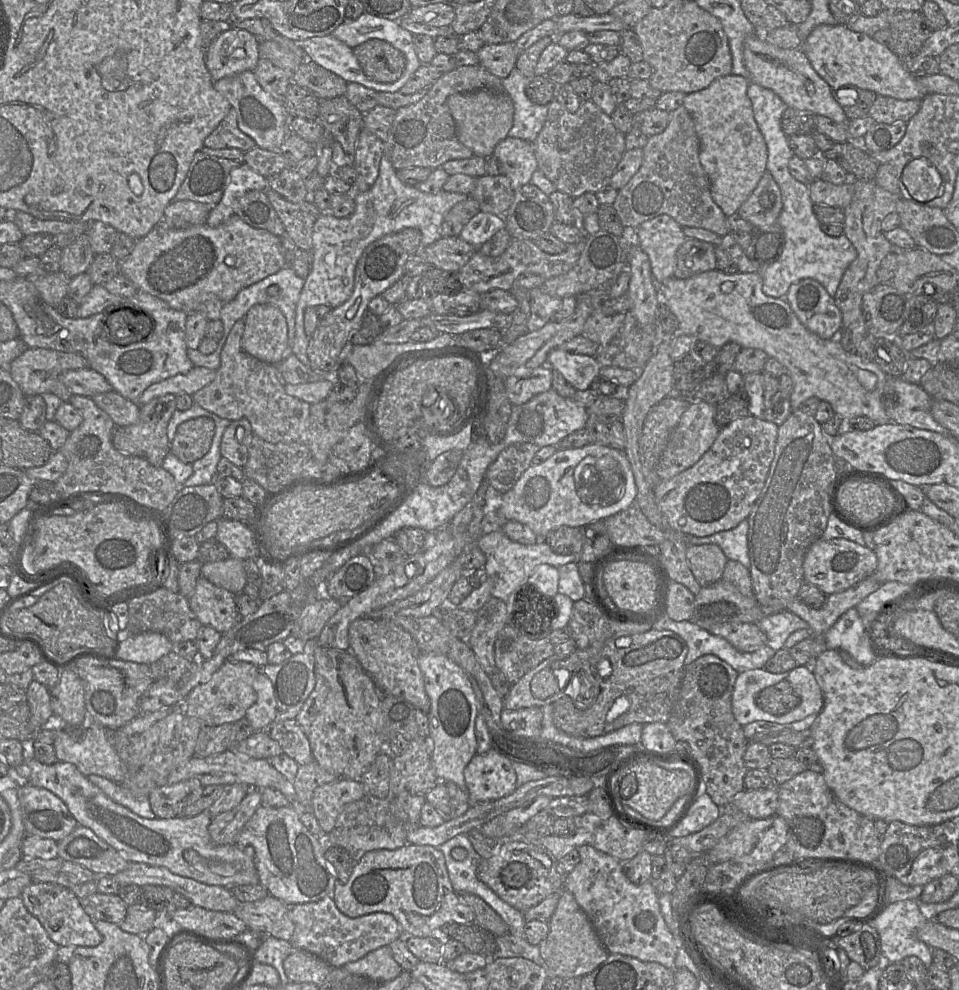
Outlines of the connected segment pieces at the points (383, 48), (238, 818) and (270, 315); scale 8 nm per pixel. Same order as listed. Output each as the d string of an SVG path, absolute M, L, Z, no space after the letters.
M369 39L356 46L353 53L365 76L378 83L393 83L403 74L404 54L390 43Z
M251 789L233 809L212 818L208 831L212 841L218 845L236 844L245 824L261 805L259 789Z
M256 304L244 317L243 350L272 365L284 359L288 347L288 326L281 310L271 304Z

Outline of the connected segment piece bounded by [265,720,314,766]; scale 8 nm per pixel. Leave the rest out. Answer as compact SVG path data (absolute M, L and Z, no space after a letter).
M295 720L273 722L265 731L279 743L283 754L292 758L299 766L314 761L309 741Z

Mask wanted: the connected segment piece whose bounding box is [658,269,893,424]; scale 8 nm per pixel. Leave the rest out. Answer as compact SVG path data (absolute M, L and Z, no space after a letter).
M715 269L696 274L687 279L675 277L658 284L661 302L675 316L678 334L695 336L699 341L708 342L721 348L728 342L735 342L741 348L763 350L769 358L778 360L788 371L793 381L790 393L792 411L799 409L802 402L816 397L828 402L835 415L844 420L864 416L876 424L893 423L886 414L881 402L881 395L888 376L874 361L865 361L857 354L847 352L838 338L822 339L807 330L792 311L785 298L773 298L763 293L763 279L759 272L725 274Z

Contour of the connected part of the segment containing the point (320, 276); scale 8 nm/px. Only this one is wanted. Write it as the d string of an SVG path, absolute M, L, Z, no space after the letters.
M384 154L380 161L379 175L374 185L365 192L353 194L355 210L348 217L337 218L322 212L313 227L312 266L304 281L295 315L295 336L292 353L309 366L307 356L309 338L304 330L304 312L307 307L325 305L336 308L347 301L354 290L355 270L363 251L374 241L403 229L414 228L421 232L421 249L442 237L442 223L451 210L469 195L441 190L436 194L422 192L415 186L401 182L397 170Z

